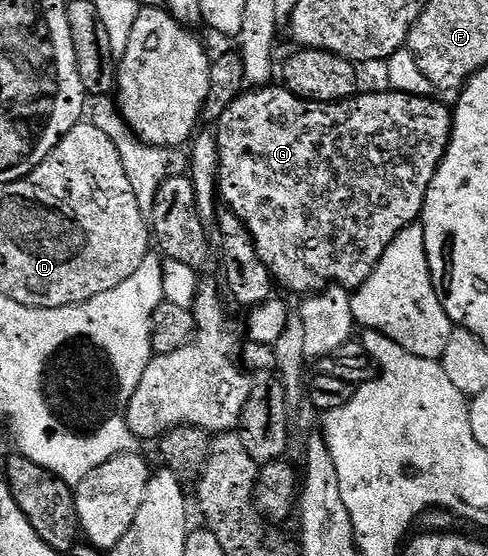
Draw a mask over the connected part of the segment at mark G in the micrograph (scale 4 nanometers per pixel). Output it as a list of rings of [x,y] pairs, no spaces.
[[[268,84],[262,88],[251,88],[239,94],[229,108],[219,118],[217,137],[219,139],[219,180],[218,193],[225,201],[226,209],[232,210],[253,236],[253,244],[257,248],[257,256],[265,260],[272,279],[279,282],[287,290],[298,296],[306,296],[318,292],[328,284],[343,286],[349,292],[359,289],[365,280],[377,268],[381,256],[385,256],[385,248],[407,226],[414,226],[420,221],[423,212],[423,200],[431,187],[433,176],[445,156],[451,143],[451,120],[453,110],[443,102],[434,102],[434,97],[386,92],[387,94],[356,93],[353,98],[343,102],[307,102],[289,92],[282,84]]]

